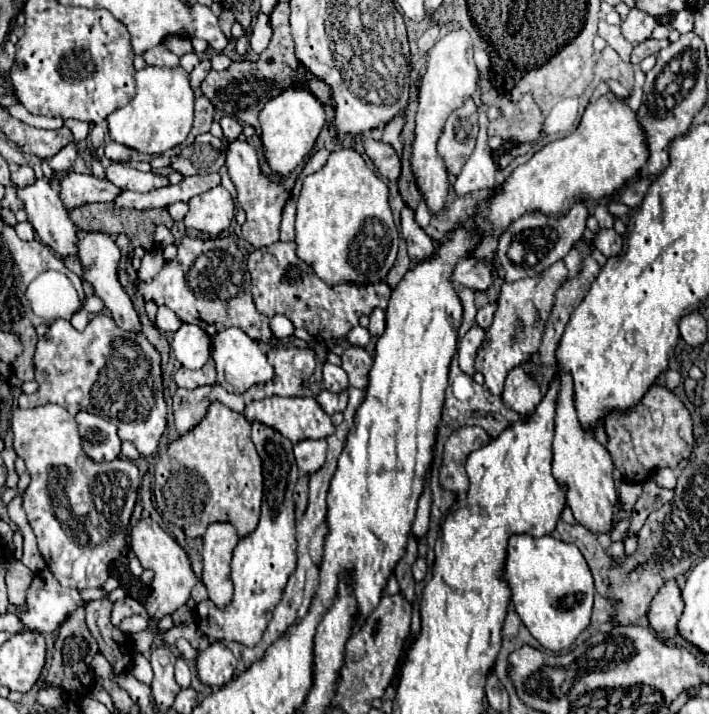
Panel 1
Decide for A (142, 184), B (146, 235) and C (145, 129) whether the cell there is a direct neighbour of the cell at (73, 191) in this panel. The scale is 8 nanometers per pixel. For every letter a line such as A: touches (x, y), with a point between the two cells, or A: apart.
A: touches (113, 183)
B: touches (90, 204)
C: apart

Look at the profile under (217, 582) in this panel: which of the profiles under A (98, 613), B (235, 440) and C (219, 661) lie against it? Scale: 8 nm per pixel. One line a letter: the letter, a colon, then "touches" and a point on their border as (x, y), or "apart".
A: apart
B: touches (222, 521)
C: apart

